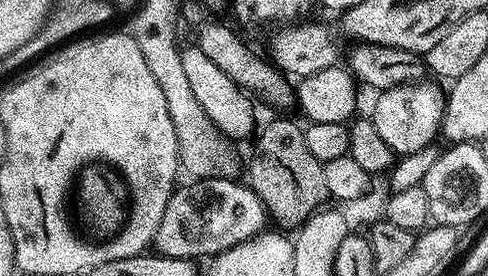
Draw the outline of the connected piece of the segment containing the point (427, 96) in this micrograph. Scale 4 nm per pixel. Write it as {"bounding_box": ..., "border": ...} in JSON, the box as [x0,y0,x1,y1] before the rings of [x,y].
{"bounding_box":[372,81,447,157],"border":[[[419,81],[413,85],[405,87],[393,87],[387,91],[381,92],[377,96],[378,100],[374,103],[374,112],[372,118],[376,129],[380,132],[380,137],[384,137],[384,141],[394,150],[395,156],[401,157],[403,155],[411,155],[416,153],[416,149],[424,149],[431,146],[435,142],[436,134],[439,132],[440,124],[442,121],[442,114],[446,108],[447,92],[442,91],[437,87],[439,84],[426,83],[427,81]]]}

